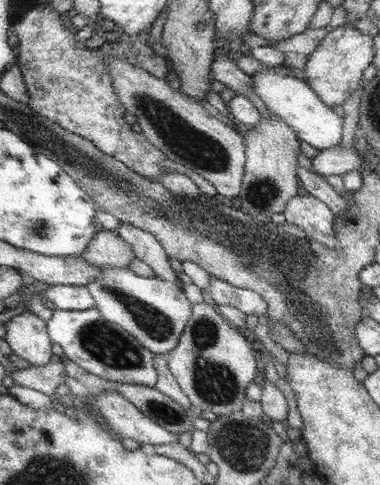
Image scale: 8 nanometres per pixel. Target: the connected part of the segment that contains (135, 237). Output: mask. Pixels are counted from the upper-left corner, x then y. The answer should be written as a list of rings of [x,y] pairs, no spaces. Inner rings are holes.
[[[120,221],[120,226],[115,228],[115,232],[132,247],[135,258],[145,262],[157,277],[175,282],[177,277],[169,264],[170,257],[152,233],[125,221]]]

